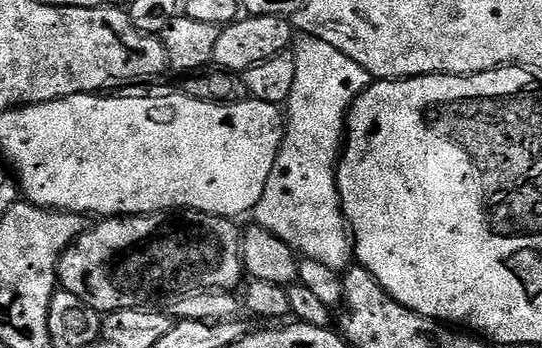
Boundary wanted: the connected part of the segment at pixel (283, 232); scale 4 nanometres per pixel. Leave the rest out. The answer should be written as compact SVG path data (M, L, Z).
M305 35L295 36L292 42L292 52L296 59L296 83L292 83L292 95L286 100L284 106L284 132L282 134L282 146L276 155L276 163L272 163L272 175L268 175L268 183L264 183L264 195L260 195L260 203L256 203L256 207L252 211L252 217L255 217L257 228L268 231L272 235L276 235L284 244L290 246L295 251L302 249L301 256L307 261L315 261L316 263L331 264L330 249L342 253L351 248L352 241L348 236L348 226L346 224L346 216L342 214L342 200L338 197L338 159L344 148L344 138L346 135L346 118L349 114L351 105L361 93L372 84L372 78L368 71L364 71L364 67L360 67L360 63L348 59L348 55L344 55L344 51L336 51L336 47L332 47L332 43L324 43L324 39L316 39Z

